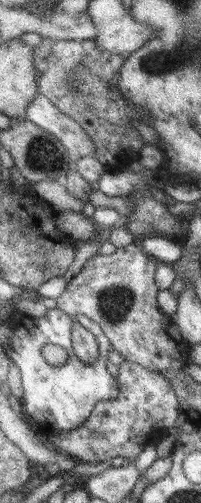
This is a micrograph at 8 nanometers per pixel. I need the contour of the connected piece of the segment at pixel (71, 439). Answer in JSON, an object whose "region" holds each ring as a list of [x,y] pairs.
{"region":[[[125,359],[117,366],[116,382],[120,390],[118,395],[98,401],[82,425],[48,435],[47,440],[63,454],[86,463],[110,460],[116,456],[134,461],[144,446],[154,445],[164,435],[177,431],[181,422],[177,396],[172,384],[162,373]]]}

